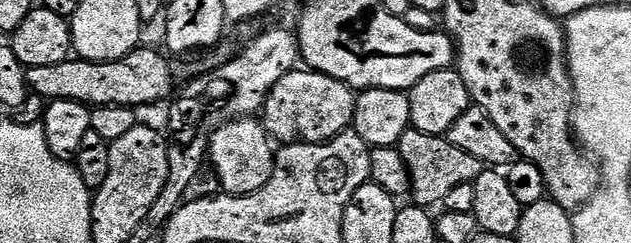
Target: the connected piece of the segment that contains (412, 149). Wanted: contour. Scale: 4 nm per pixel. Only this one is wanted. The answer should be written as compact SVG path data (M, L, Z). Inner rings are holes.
M416 129L403 133L399 144L403 161L411 176L411 199L416 206L433 209L433 206L444 204L451 189L459 189L464 183L474 183L483 170L483 165L471 153L463 153L455 145L449 143L448 138L440 135L428 135Z

